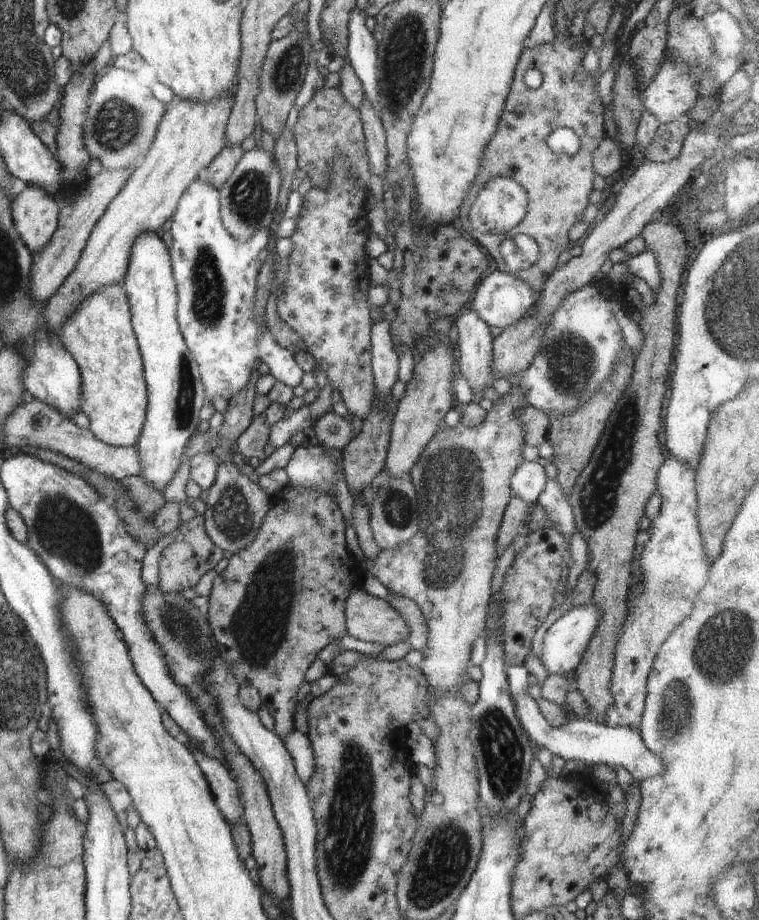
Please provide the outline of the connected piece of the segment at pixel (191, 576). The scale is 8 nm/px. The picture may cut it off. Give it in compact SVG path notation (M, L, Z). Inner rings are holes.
M196 514L194 518L178 526L178 535L162 550L159 568L159 587L162 592L182 592L187 588L194 588L206 572L222 560L223 552L212 542L205 529L205 518Z

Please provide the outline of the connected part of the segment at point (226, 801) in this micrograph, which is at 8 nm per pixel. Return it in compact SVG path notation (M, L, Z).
M181 735L179 739L192 752L194 760L197 761L202 774L206 777L216 806L222 812L224 820L230 826L242 824L244 822L244 808L239 788L226 763L216 760L216 758L210 758L204 752L195 751L190 746L190 740L186 740L185 735Z

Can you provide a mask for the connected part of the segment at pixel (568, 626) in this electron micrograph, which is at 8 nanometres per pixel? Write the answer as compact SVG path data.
M591 601L588 605L573 606L548 628L543 637L541 653L537 656L550 672L550 675L562 675L572 670L578 670L578 665L584 652L586 652L586 648L588 648L590 637L594 634L599 619L600 613Z

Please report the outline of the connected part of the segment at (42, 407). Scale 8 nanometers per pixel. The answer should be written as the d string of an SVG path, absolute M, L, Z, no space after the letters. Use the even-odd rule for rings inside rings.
M38 399L33 402L22 402L2 424L2 432L5 433L6 444L12 448L31 446L48 449L72 458L72 460L77 460L86 468L94 469L94 472L114 477L119 482L126 476L142 474L140 452L138 452L137 446L110 446L96 438L90 429L79 428L72 419L62 416L58 410Z

